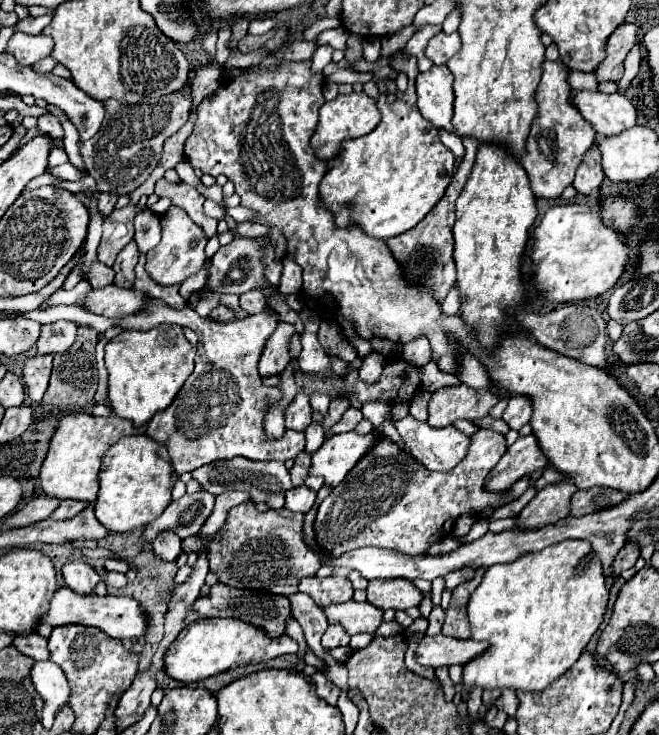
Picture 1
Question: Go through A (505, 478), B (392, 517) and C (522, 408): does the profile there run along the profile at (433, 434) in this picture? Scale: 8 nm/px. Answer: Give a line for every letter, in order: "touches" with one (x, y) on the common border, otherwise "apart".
A: apart
B: touches (436, 470)
C: apart

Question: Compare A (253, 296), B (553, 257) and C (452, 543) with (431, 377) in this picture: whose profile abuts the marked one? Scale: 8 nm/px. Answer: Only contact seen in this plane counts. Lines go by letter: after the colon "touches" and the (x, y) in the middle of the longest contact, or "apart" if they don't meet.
A: apart
B: apart
C: apart

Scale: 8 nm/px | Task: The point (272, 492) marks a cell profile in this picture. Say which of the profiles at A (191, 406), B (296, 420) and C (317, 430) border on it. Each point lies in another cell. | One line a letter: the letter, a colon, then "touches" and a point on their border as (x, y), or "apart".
A: touches (233, 458)
B: apart
C: apart

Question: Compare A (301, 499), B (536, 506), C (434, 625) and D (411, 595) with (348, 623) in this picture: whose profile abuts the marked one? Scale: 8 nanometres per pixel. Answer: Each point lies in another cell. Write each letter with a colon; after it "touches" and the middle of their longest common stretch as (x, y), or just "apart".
A: apart
B: apart
C: apart
D: touches (374, 606)

